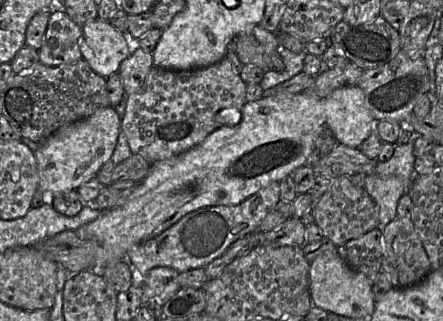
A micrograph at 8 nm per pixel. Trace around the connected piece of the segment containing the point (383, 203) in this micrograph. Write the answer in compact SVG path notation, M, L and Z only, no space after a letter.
M414 142L395 146L390 160L377 161L374 172L367 175L364 186L378 206L378 228L382 231L397 218L398 202L408 193L415 178Z

